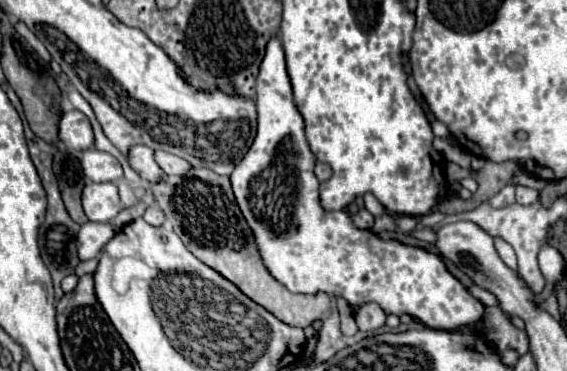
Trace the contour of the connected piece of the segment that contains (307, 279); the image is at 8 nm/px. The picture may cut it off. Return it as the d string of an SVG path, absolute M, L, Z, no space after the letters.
M272 36L270 42L266 44L266 56L264 60L260 62L260 72L258 72L258 78L256 78L256 108L258 108L258 134L250 146L250 150L246 152L246 156L242 158L242 162L234 168L230 180L232 180L232 190L234 190L234 196L236 196L236 202L254 234L254 240L256 240L256 248L260 252L260 258L264 262L264 266L268 268L268 272L280 282L284 284L290 292L296 292L296 294L318 294L318 292L324 292L328 294L330 298L344 298L348 302L348 308L350 312L354 314L360 306L368 304L368 302L376 302L386 314L394 314L394 316L402 316L402 314L410 314L412 318L420 320L424 326L428 328L434 328L434 330L458 330L466 324L476 324L484 318L484 304L480 300L476 300L468 288L456 280L450 270L446 268L444 260L440 258L440 254L432 254L424 248L418 248L418 246L408 246L408 244L402 244L398 240L382 240L380 236L376 236L372 230L360 230L354 226L354 220L352 220L352 214L348 210L338 210L338 212L328 212L322 208L320 204L320 180L316 178L314 174L314 166L316 166L316 156L314 152L310 150L308 146L308 140L306 140L306 132L304 132L304 118L302 114L298 112L296 104L294 104L294 96L292 96L292 84L290 84L290 76L288 76L288 70L286 70L286 58L284 58L284 48L278 40L278 36Z

